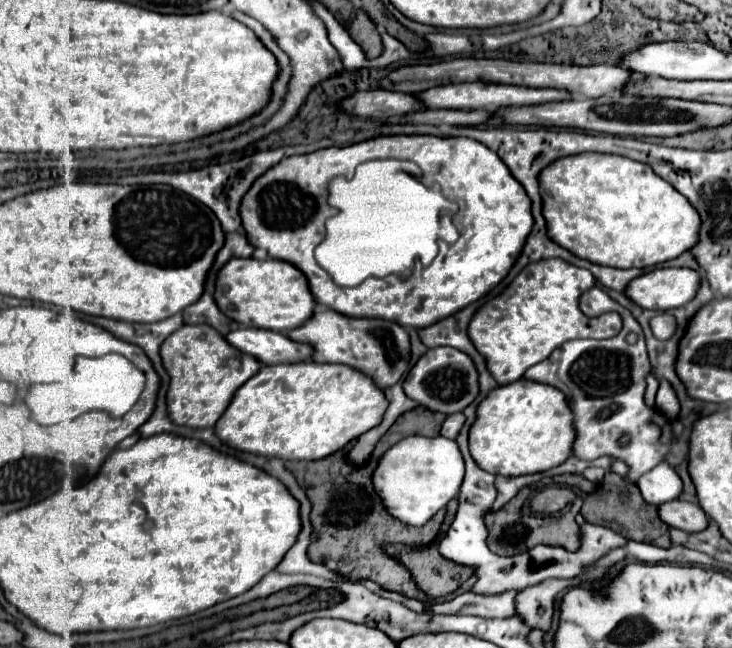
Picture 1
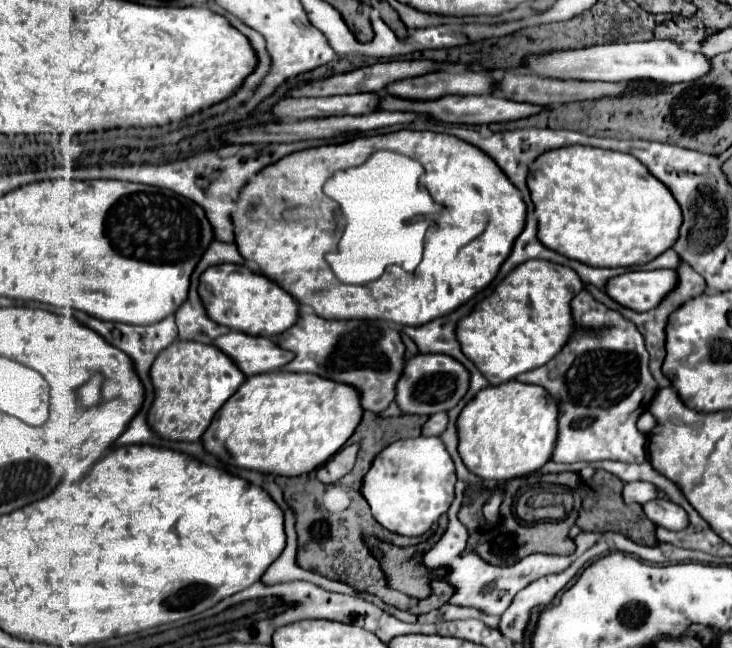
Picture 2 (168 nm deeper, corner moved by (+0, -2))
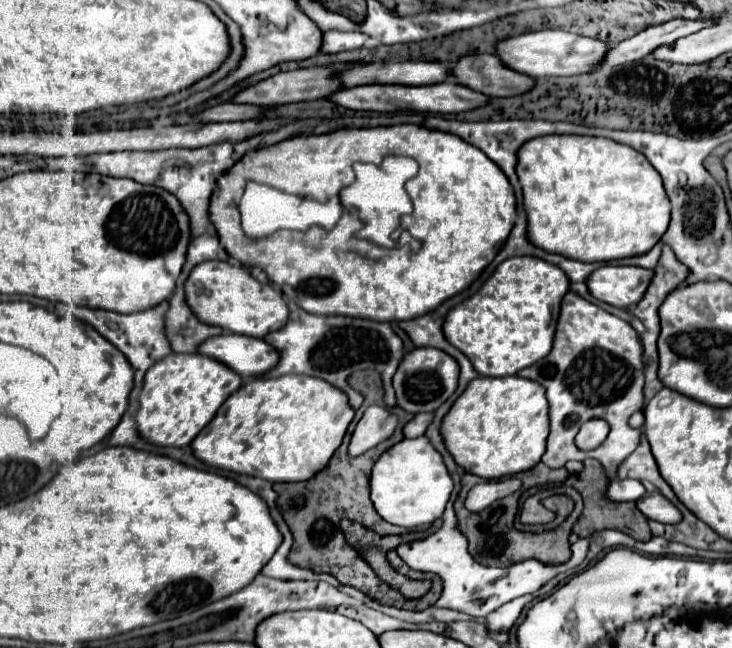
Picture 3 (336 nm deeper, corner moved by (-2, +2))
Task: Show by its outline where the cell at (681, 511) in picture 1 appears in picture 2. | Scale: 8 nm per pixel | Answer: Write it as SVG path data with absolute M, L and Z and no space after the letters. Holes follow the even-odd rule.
M653 500L653 502L647 502L643 508L651 522L655 522L657 526L663 526L667 530L681 530L681 528L689 526L687 512L669 500Z

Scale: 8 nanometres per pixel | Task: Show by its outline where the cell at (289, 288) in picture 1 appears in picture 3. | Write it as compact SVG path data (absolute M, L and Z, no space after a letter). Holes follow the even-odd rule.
M221 260L197 264L185 282L185 296L187 306L195 312L195 316L199 316L199 320L205 324L215 324L233 334L263 338L269 332L283 328L289 316L287 304L279 290L271 288L269 284L259 284L247 268L235 268Z

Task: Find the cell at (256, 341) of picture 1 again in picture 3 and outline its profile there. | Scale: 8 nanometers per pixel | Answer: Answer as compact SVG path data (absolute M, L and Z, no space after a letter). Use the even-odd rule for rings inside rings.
M221 334L209 338L199 344L197 352L211 356L243 378L265 374L279 362L279 354L265 340L239 334Z

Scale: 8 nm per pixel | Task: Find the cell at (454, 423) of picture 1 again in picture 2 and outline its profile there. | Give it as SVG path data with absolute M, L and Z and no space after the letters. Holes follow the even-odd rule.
M439 412L439 414L433 414L433 416L425 422L421 434L423 434L423 436L441 436L441 432L443 432L445 428L447 428L447 414L445 414L445 412Z

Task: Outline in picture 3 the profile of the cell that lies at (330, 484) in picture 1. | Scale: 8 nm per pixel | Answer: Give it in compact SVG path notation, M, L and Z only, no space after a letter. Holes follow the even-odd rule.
M395 408L395 414L399 416L399 426L395 430L395 434L381 442L379 446L371 448L369 452L351 458L347 454L347 438L345 444L335 452L335 456L331 458L329 466L319 472L315 478L307 480L307 482L293 482L293 484L273 484L273 490L277 492L277 508L281 510L287 526L291 528L293 534L293 548L287 556L287 560L295 566L301 568L311 568L313 572L327 572L331 576L335 576L341 584L353 586L357 590L361 590L363 594L367 594L369 598L387 604L387 606L395 606L395 608L405 608L405 610L425 610L429 606L433 606L441 594L441 586L433 586L423 598L417 600L409 600L405 598L401 592L391 590L385 582L381 582L377 578L377 574L365 564L363 558L359 558L357 550L353 550L347 542L345 536L339 528L339 520L341 518L349 518L355 522L361 522L367 528L383 528L383 534L403 534L405 530L393 524L387 524L373 508L373 502L369 498L369 476L371 476L371 468L375 464L375 460L393 444L397 444L399 440L403 440L403 426L407 420L411 420L411 414L401 412L399 408Z

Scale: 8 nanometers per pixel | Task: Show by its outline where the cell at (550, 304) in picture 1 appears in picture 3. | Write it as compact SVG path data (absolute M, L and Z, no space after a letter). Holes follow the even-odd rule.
M515 256L501 262L491 278L467 300L453 306L443 322L443 334L451 346L461 350L473 368L481 376L511 376L519 370L535 364L537 360L545 358L553 346L555 322L559 316L559 306L563 294L569 290L567 276L555 268L553 264L539 260L535 256Z

